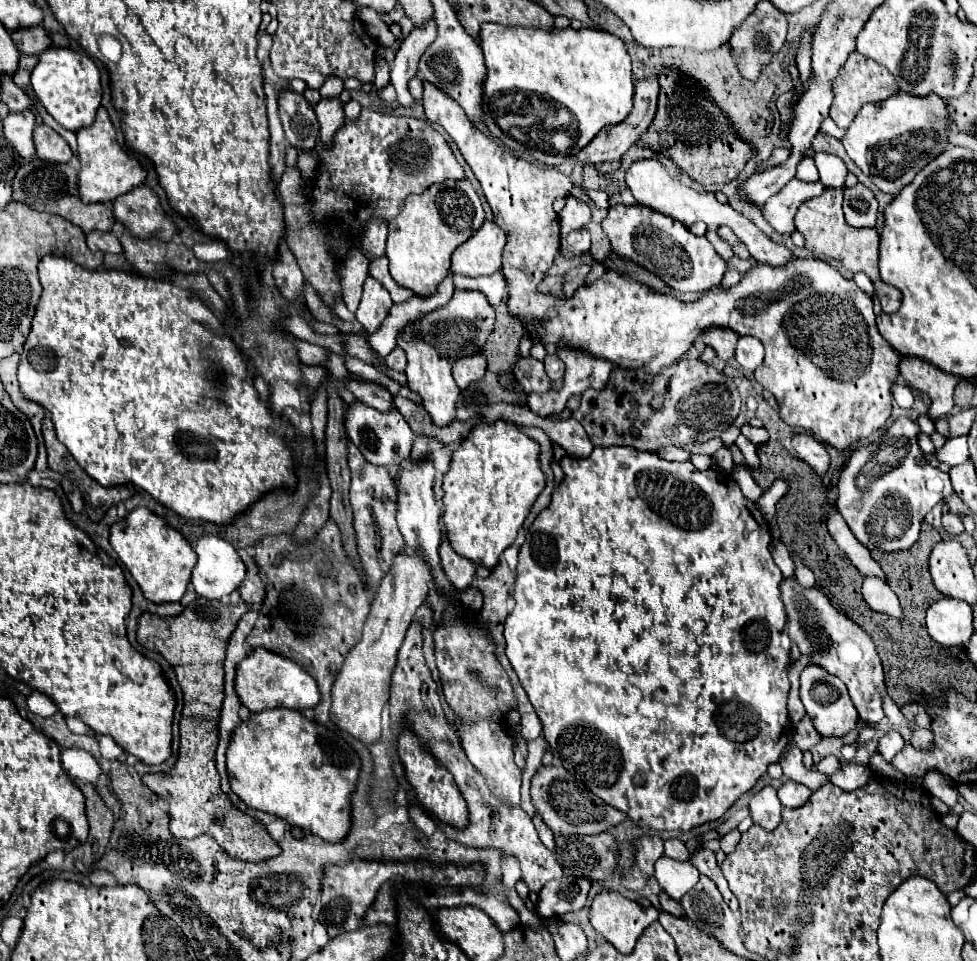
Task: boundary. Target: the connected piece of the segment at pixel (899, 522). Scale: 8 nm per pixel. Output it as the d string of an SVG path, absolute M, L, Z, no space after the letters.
M897 418L883 438L849 454L849 466L837 484L837 508L855 538L869 550L897 552L911 548L925 514L953 494L949 474L925 462L917 446L917 432L919 426L913 420Z

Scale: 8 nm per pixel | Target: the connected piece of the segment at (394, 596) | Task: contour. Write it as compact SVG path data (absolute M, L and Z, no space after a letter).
M401 552L395 556L391 572L383 578L375 600L371 602L371 614L363 628L361 642L345 658L331 690L331 720L335 726L371 746L373 740L381 738L381 710L389 698L391 672L397 660L397 650L403 636L417 612L427 598L429 590L429 566L415 552Z

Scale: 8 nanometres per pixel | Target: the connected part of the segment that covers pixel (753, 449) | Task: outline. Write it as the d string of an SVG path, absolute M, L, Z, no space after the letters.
M743 434L737 438L737 442L735 442L737 446L739 446L739 450L743 452L743 456L745 456L745 460L747 460L747 464L753 468L753 470L757 470L759 468L759 458L757 458L757 446L751 442L751 440L747 440Z

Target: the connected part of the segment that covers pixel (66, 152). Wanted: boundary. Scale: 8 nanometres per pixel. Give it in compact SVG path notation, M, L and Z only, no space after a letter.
M41 124L33 132L35 150L41 160L53 160L53 162L69 162L73 158L73 152L69 144L49 126Z

